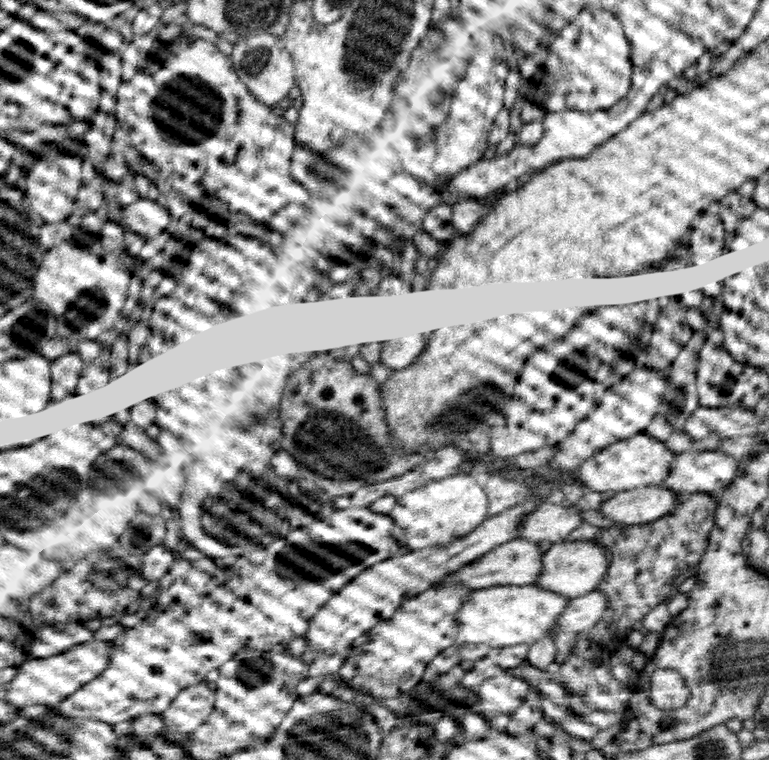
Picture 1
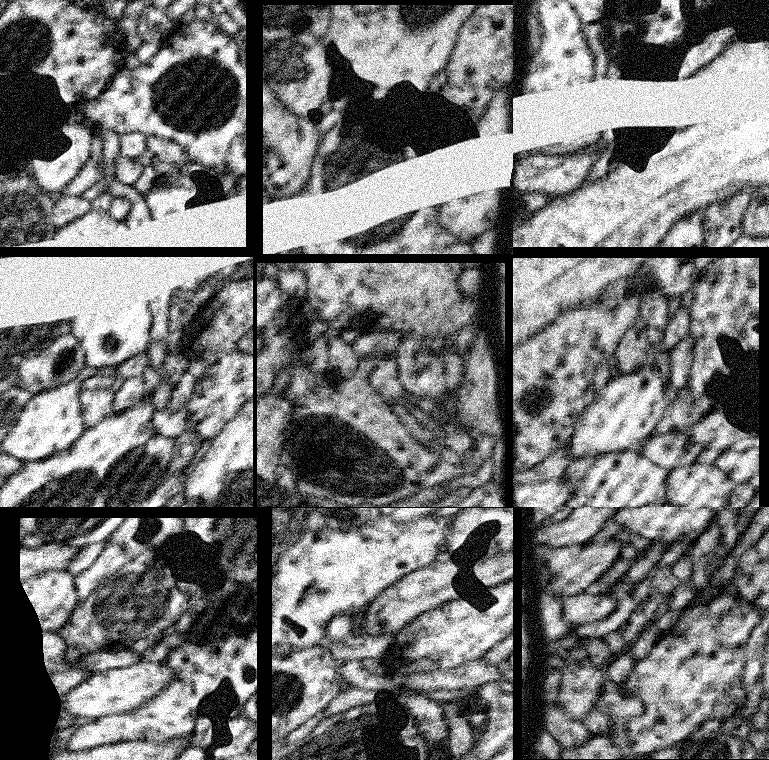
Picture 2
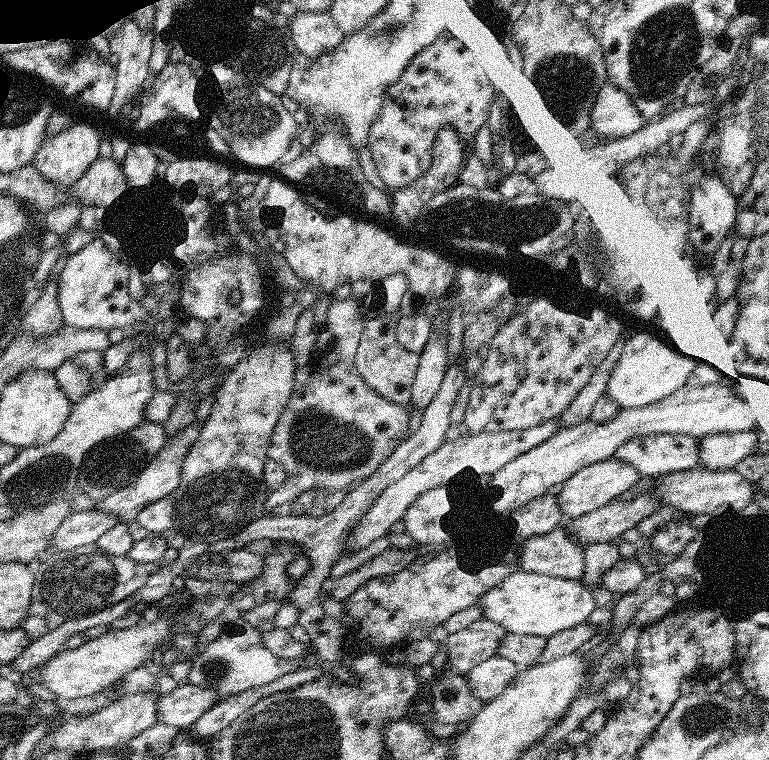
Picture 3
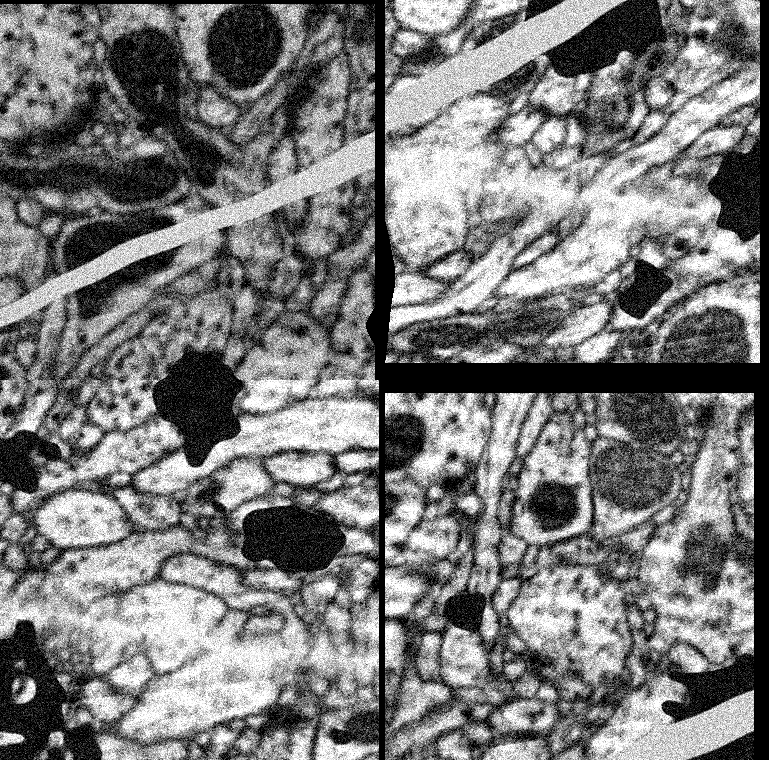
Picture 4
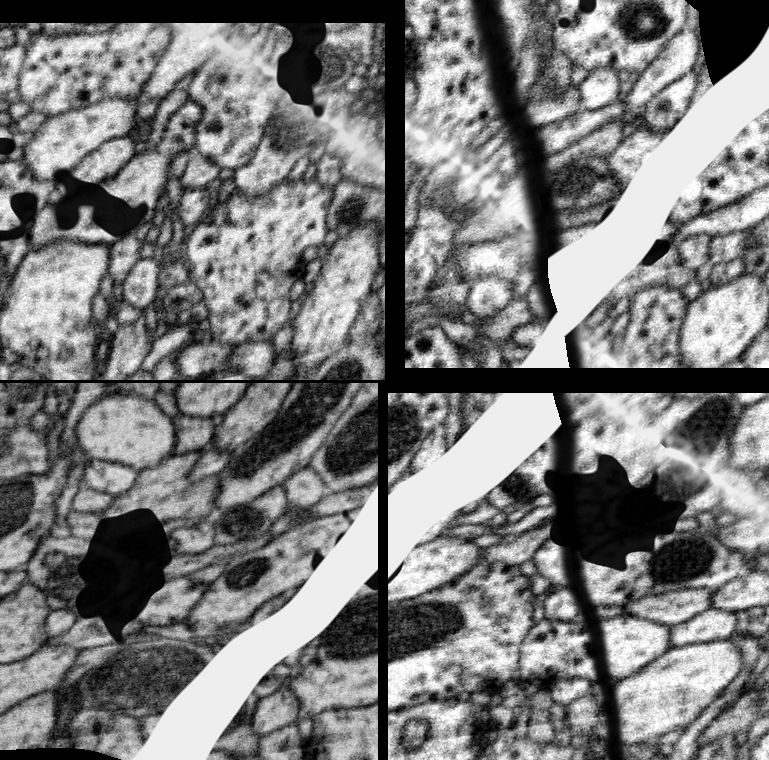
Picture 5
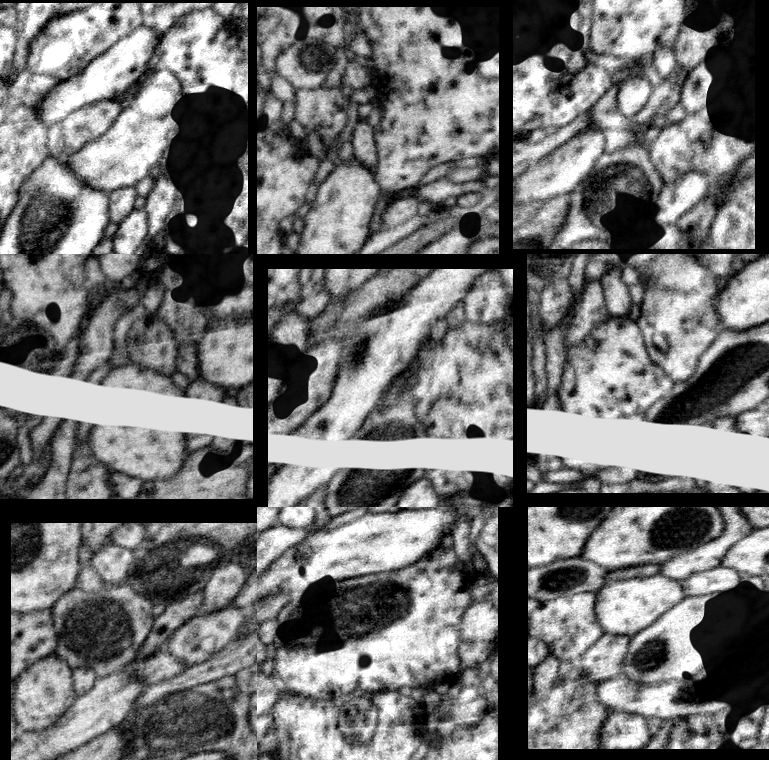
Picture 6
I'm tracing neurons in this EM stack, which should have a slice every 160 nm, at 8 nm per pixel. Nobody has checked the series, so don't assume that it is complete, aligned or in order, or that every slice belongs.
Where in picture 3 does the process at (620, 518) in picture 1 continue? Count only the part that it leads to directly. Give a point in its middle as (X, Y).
(724, 492)

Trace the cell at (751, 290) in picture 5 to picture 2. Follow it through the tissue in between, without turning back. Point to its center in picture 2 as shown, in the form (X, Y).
(625, 414)

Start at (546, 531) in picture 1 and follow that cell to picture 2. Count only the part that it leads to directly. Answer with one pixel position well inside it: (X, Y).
(588, 517)

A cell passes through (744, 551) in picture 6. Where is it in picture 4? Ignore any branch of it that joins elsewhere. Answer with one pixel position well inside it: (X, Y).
(278, 580)

